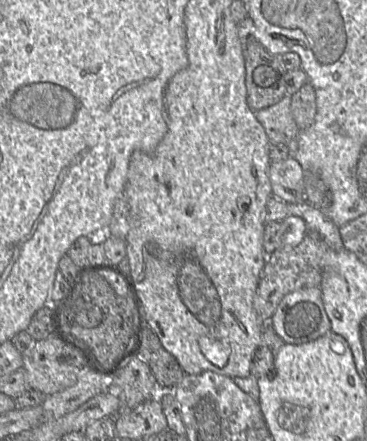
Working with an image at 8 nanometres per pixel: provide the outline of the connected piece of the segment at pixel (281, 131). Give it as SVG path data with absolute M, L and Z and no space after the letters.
M286 95L278 103L254 111L255 117L262 124L269 141L286 146L299 133L299 128L291 113L291 97L292 95Z

